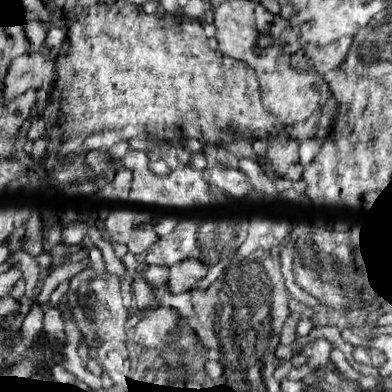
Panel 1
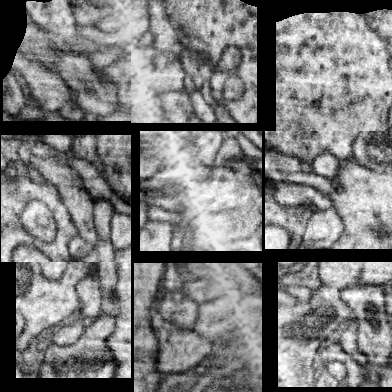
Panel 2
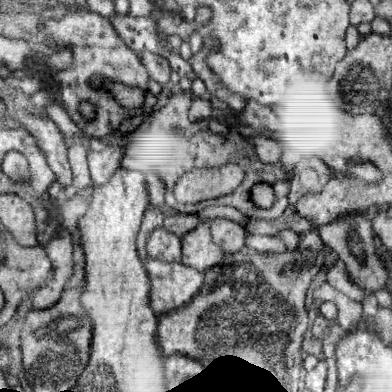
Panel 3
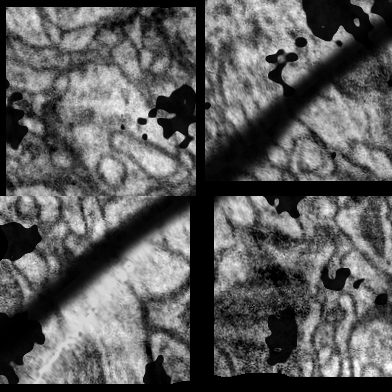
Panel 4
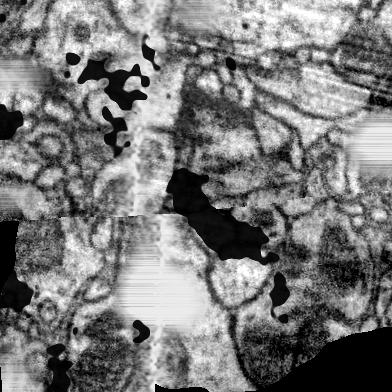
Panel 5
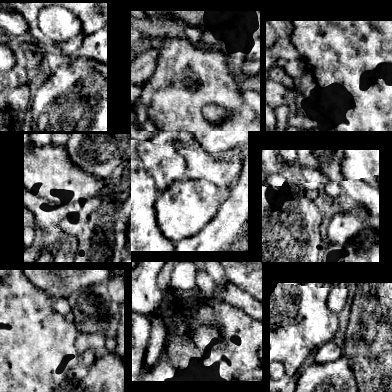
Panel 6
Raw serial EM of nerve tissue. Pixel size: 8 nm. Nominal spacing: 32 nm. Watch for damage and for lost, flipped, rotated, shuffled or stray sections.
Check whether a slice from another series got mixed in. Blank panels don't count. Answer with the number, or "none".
1

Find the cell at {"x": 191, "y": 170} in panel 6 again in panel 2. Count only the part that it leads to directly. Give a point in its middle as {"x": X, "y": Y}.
{"x": 213, "y": 322}

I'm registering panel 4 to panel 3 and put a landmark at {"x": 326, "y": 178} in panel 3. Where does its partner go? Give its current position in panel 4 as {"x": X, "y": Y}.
{"x": 334, "y": 165}

